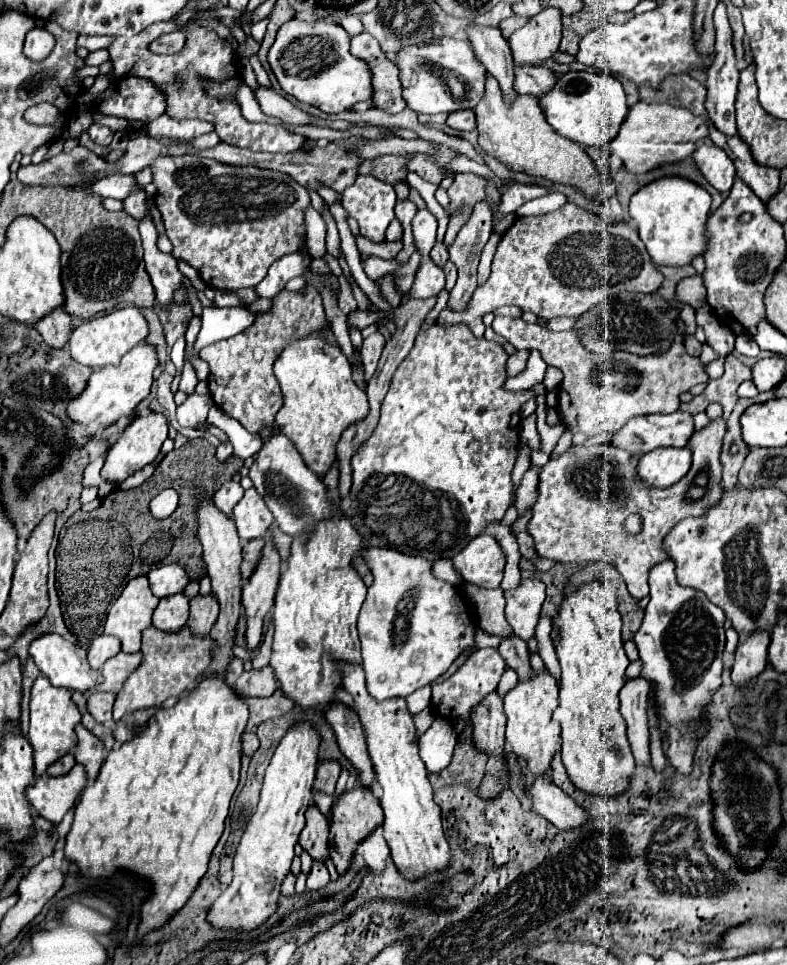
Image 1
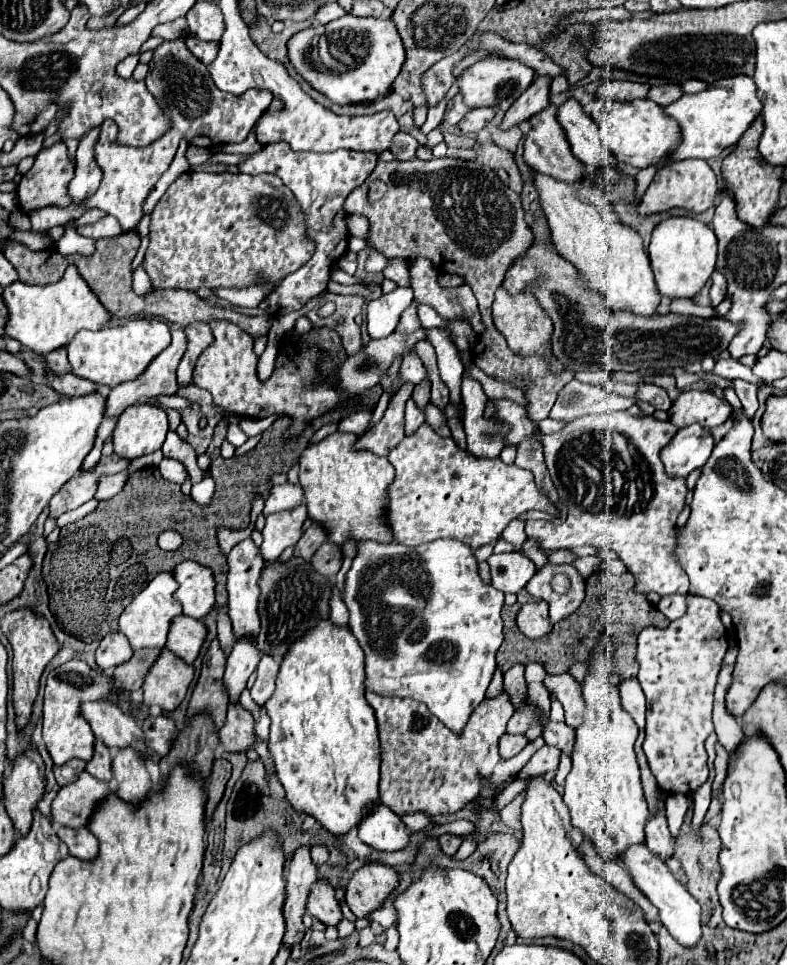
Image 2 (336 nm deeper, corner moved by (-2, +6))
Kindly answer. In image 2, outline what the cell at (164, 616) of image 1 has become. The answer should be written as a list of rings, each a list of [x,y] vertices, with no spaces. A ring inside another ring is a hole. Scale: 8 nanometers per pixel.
[[[185,614],[173,618],[173,626],[169,626],[169,634],[167,634],[167,644],[169,650],[183,658],[187,664],[193,664],[193,660],[197,658],[201,644],[205,640],[205,626],[201,620],[189,618]]]

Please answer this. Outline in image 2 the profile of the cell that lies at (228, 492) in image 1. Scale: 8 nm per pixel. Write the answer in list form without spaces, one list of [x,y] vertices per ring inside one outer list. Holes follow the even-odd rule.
[[[241,540],[235,544],[227,556],[229,572],[227,572],[227,592],[229,592],[229,618],[233,622],[235,636],[257,636],[259,632],[259,614],[257,614],[257,602],[259,602],[259,574],[265,564],[261,558],[259,548],[253,544],[253,540]]]

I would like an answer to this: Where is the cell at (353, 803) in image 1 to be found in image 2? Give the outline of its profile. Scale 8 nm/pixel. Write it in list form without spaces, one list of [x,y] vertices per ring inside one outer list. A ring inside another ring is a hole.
[[[365,862],[347,884],[347,904],[355,916],[369,916],[397,886],[397,872],[383,862]]]

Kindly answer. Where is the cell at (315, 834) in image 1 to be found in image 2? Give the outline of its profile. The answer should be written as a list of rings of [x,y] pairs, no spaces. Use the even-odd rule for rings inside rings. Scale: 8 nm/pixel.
[[[319,878],[313,884],[307,898],[307,910],[311,916],[325,924],[337,924],[341,920],[341,908],[335,898],[335,890],[325,878]]]

